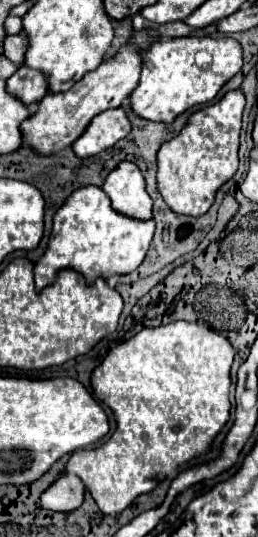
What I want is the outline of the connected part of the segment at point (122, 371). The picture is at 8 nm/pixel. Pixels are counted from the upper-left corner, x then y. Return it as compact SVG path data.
M174 321L170 325L162 325L162 327L150 327L150 329L142 329L140 333L136 333L132 339L120 343L118 347L114 347L108 357L104 359L104 363L100 363L100 367L96 367L96 371L92 373L92 387L94 387L94 393L100 401L104 401L116 415L118 419L118 429L116 433L112 435L112 439L104 445L95 449L80 449L74 452L74 455L70 457L68 461L68 471L72 471L72 475L66 475L62 479L58 479L48 491L44 491L44 495L40 497L40 505L44 509L50 509L50 511L58 511L58 513L72 513L76 511L80 505L82 505L82 483L86 485L86 489L92 493L94 501L98 503L100 511L102 513L108 513L108 515L120 515L138 495L144 495L144 493L150 493L158 481L162 477L166 477L172 469L188 463L190 459L198 457L198 455L204 455L210 451L210 445L214 441L214 437L222 431L222 427L228 423L230 419L230 399L228 399L228 391L230 391L230 367L232 367L232 361L234 361L234 349L230 345L230 341L226 337L222 337L218 331L206 327L206 325L200 325L200 323L188 323L188 321Z

